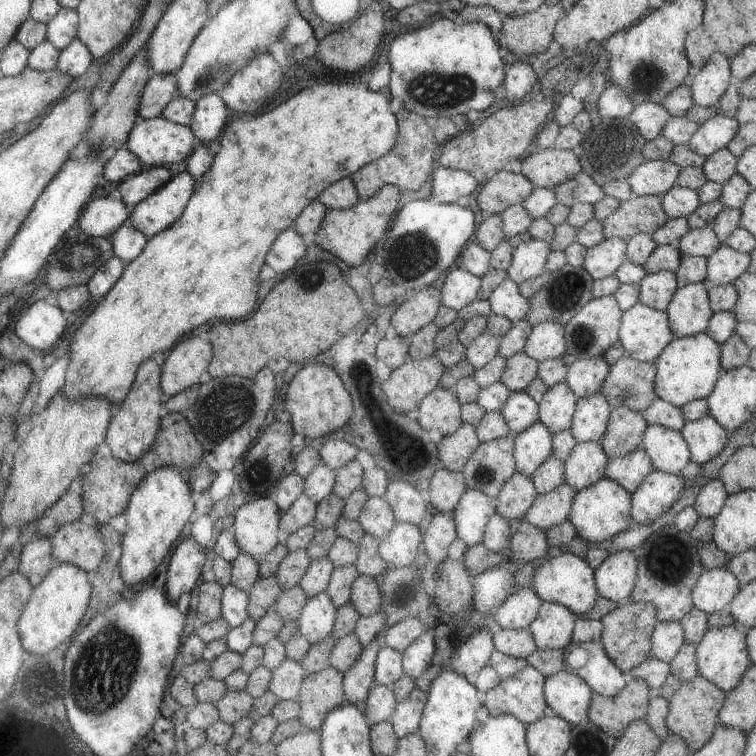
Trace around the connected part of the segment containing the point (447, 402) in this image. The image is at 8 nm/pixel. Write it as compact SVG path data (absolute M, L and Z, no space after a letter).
M437 386L417 404L416 421L423 430L437 430L445 436L455 432L462 423L460 408L461 404L452 389Z

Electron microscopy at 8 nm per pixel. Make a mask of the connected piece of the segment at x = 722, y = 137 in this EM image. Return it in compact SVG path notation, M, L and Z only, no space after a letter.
M719 115L708 118L698 125L697 130L684 144L691 152L708 157L726 144L735 136L738 124L735 117L722 117Z

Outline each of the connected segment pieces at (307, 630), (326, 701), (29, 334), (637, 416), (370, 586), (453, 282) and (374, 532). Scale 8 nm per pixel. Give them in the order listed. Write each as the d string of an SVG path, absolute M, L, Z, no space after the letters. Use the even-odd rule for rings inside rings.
M325 591L307 598L296 618L297 630L309 644L323 640L332 629L336 608Z
M329 666L305 675L295 698L299 703L296 719L301 726L310 731L321 728L327 712L344 700L342 680L343 673Z
M36 301L13 324L15 336L36 352L47 350L63 334L66 317L51 301Z
M623 407L610 409L605 432L598 440L608 460L637 449L647 425L640 412Z
M358 574L350 584L349 601L359 617L380 612L381 594L377 580Z
M459 268L449 270L437 283L440 304L445 308L458 311L476 298L479 287L480 277Z
M368 497L356 521L364 533L374 536L379 541L396 523L389 505L381 497Z

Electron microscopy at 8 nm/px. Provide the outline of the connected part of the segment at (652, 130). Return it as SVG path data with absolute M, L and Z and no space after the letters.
M641 103L638 104L629 114L627 118L631 124L637 128L637 132L645 141L655 138L668 122L669 112L661 106L661 104Z

